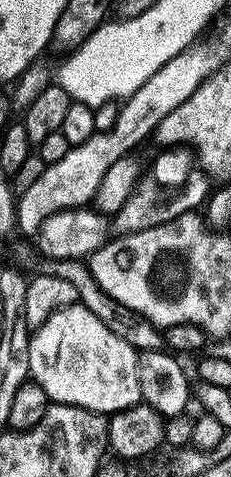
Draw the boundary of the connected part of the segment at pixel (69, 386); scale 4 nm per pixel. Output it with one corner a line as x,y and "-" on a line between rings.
74,303
71,307
66,307
57,313
53,313
53,317
49,317
49,321
45,321
45,325
34,328
33,334
30,336
30,341
30,378
34,380
34,382
39,383
41,385
41,389
45,389
47,398
52,404
64,403
70,407
84,407
87,411
114,413
116,411
124,411
125,409
134,407
136,403
142,400
143,394
141,393
141,381
137,381
137,365
139,364
139,356
135,348
130,347
125,341
121,341
121,337
117,337
117,333
113,333
113,329
109,329
109,325
105,325
105,321
101,321
101,317
93,317
93,313
89,313
89,309
85,309
82,303

